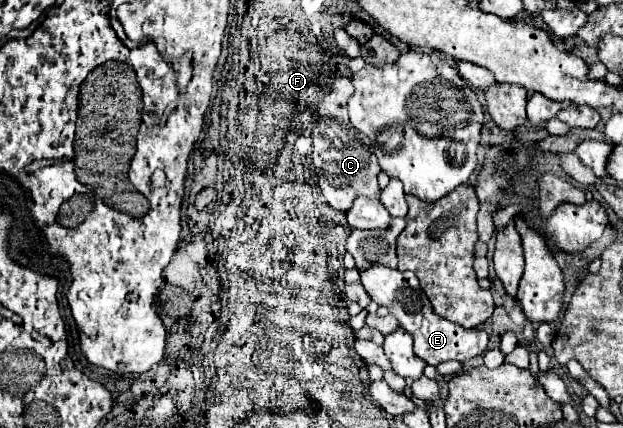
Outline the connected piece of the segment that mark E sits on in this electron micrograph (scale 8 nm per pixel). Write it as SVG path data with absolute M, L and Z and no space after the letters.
M371 264L367 270L361 270L359 274L361 274L359 280L365 292L371 296L371 300L375 300L379 306L387 306L391 314L395 314L395 318L401 322L401 326L409 334L413 334L415 354L423 362L431 366L439 366L441 362L449 362L449 360L457 360L457 362L471 360L485 352L489 344L489 334L483 330L465 330L459 328L457 324L451 324L449 320L435 316L435 312L431 312L431 302L421 292L419 280L413 276L413 272L399 272L383 264Z

